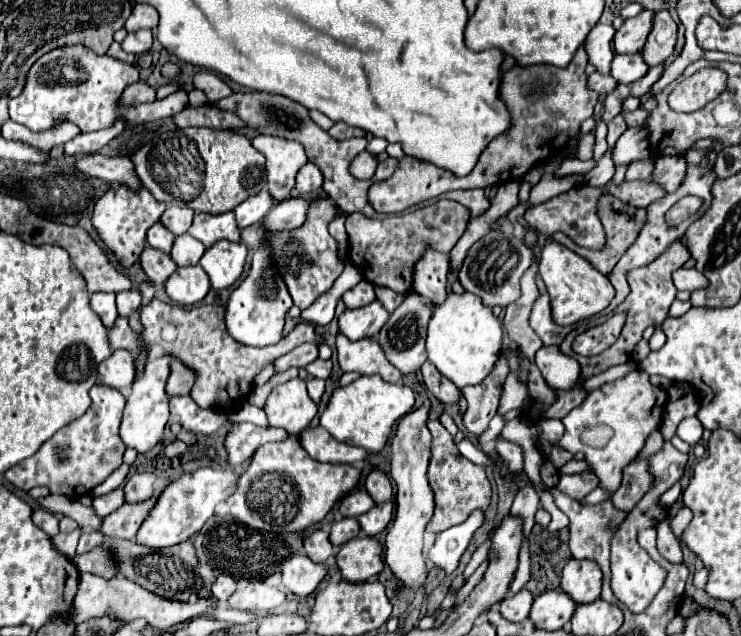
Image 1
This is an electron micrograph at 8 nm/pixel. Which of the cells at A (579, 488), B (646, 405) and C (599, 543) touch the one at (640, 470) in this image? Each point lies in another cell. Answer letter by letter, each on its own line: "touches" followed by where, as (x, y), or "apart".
A: apart
B: touches (621, 474)
C: touches (616, 507)

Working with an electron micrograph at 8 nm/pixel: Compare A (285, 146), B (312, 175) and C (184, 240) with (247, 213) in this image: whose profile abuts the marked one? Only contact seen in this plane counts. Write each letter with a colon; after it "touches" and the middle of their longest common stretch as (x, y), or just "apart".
A: touches (270, 194)
B: apart
C: apart

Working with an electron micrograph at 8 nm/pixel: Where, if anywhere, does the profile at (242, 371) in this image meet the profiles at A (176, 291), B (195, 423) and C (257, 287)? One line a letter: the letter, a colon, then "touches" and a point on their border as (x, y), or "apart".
A: touches (180, 304)
B: touches (203, 407)
C: touches (239, 341)

